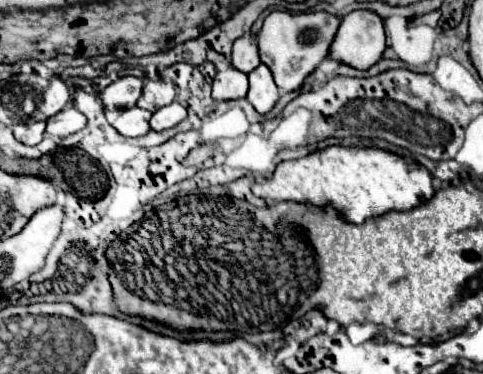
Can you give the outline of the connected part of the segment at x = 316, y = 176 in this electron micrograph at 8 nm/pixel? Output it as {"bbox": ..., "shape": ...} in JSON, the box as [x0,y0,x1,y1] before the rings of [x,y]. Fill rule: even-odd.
{"bbox":[253,146,435,224],"shape":[[[329,146],[321,152],[313,152],[305,158],[299,160],[289,160],[289,162],[281,162],[275,170],[275,174],[263,182],[263,184],[255,184],[253,186],[253,194],[265,198],[265,200],[273,200],[273,202],[305,202],[305,204],[313,204],[313,206],[331,206],[333,210],[337,210],[337,214],[351,224],[361,224],[367,218],[377,218],[383,216],[387,212],[405,212],[405,210],[413,210],[417,206],[421,206],[423,202],[431,200],[435,194],[433,188],[433,178],[431,174],[419,166],[417,162],[409,160],[409,158],[399,158],[391,152],[379,150],[379,148],[345,148],[345,146]]]}

